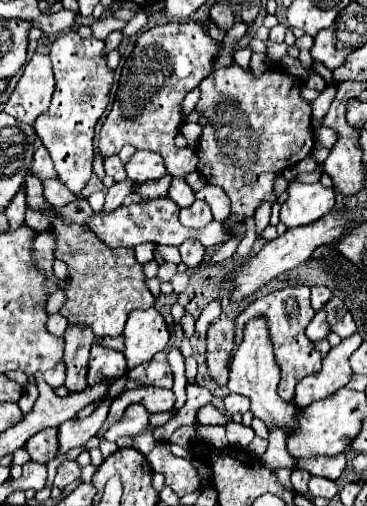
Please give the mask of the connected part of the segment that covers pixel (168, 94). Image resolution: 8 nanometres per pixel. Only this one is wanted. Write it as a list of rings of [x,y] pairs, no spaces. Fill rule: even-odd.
[[[165,23],[143,31],[137,37],[131,57],[123,65],[113,109],[99,133],[99,153],[111,157],[117,155],[123,145],[133,145],[135,149],[161,153],[173,177],[185,179],[193,173],[197,169],[195,151],[175,147],[173,143],[181,123],[179,103],[211,73],[211,57],[217,49],[219,43],[205,33],[201,23]]]

